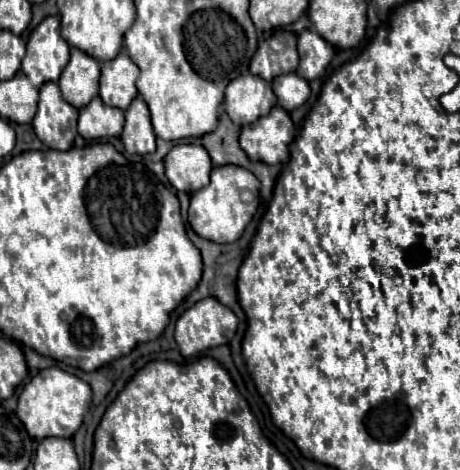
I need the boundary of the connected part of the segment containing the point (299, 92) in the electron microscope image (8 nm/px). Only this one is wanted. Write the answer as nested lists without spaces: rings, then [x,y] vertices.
[[[296,73],[280,75],[272,81],[272,89],[278,97],[278,105],[286,111],[300,107],[310,97],[310,85]]]

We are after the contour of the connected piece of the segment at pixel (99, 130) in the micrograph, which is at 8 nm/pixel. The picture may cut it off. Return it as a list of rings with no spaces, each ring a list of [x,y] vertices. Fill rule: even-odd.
[[[94,97],[86,107],[80,109],[78,133],[92,141],[102,137],[120,137],[124,127],[124,113],[116,107],[108,107],[100,97]]]

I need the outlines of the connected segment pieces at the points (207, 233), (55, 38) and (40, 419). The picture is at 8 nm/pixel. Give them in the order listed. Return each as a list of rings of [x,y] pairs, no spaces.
[[[214,167],[210,183],[196,191],[190,199],[188,223],[196,235],[214,243],[234,243],[244,233],[252,215],[258,209],[260,183],[244,167]]]
[[[46,17],[32,33],[26,45],[26,57],[22,59],[22,71],[30,79],[30,83],[40,89],[48,81],[58,81],[62,69],[70,59],[70,45],[60,37],[60,21],[58,17]]]
[[[48,367],[42,369],[36,377],[32,377],[32,381],[24,387],[22,395],[18,397],[16,415],[26,427],[28,435],[34,439],[46,439],[46,437],[70,439],[82,425],[90,399],[92,399],[92,389],[84,381],[76,379],[74,375],[58,367]]]

